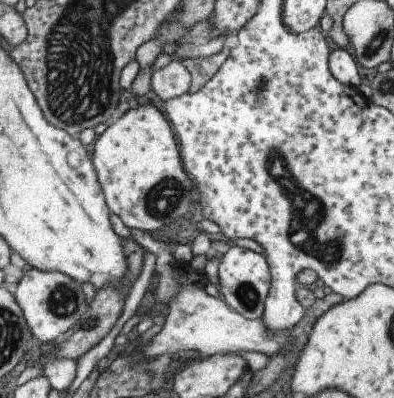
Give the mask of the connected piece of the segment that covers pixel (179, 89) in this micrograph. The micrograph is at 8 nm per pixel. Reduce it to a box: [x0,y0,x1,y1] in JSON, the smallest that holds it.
[150,62,190,101]

